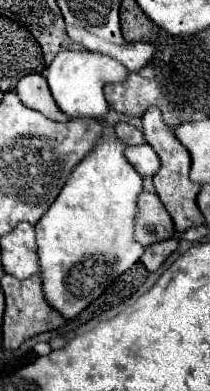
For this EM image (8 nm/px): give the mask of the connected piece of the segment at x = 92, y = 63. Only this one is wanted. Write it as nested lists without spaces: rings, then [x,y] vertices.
[[[69,49],[55,55],[51,65],[45,69],[47,83],[61,111],[67,113],[69,117],[93,117],[93,119],[101,119],[109,109],[103,95],[103,87],[107,83],[123,81],[127,79],[127,75],[129,71],[109,55],[93,51],[69,51]]]

